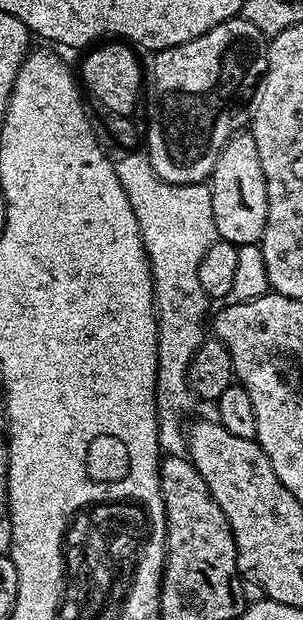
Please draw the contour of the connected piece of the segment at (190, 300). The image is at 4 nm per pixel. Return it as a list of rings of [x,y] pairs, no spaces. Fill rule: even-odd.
[[[131,150],[114,161],[121,190],[137,214],[147,260],[151,263],[151,281],[155,287],[155,307],[160,324],[183,324],[183,332],[195,332],[191,324],[205,320],[209,297],[201,290],[197,266],[205,258],[205,250],[217,239],[213,222],[213,198],[210,187],[201,184],[170,184],[153,170],[150,155],[143,150]]]

